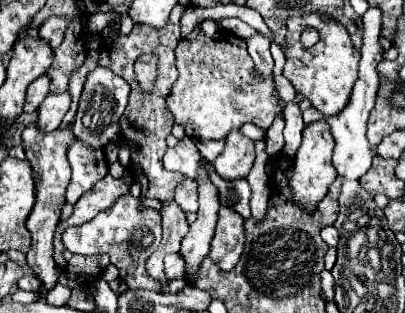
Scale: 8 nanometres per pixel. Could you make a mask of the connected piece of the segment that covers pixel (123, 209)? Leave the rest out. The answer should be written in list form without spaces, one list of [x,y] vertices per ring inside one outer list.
[[[131,195],[119,197],[115,207],[109,211],[99,213],[95,219],[71,227],[63,233],[61,241],[67,251],[71,253],[81,253],[81,255],[91,255],[91,253],[107,253],[111,257],[111,263],[119,269],[119,279],[125,281],[129,289],[151,289],[151,291],[161,291],[163,285],[161,281],[153,279],[145,263],[149,255],[159,247],[161,239],[161,215],[155,209],[141,209],[139,199]]]

